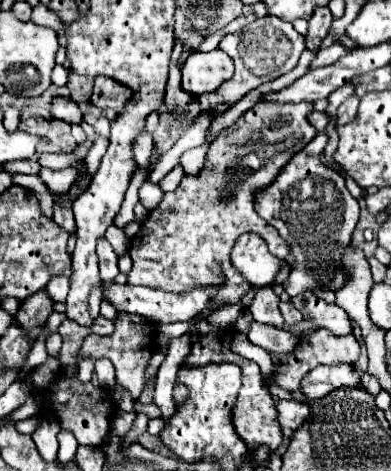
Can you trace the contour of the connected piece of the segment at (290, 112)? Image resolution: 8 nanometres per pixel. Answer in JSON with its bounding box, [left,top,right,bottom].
[128,102,316,304]

